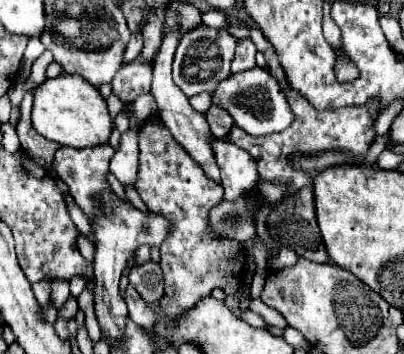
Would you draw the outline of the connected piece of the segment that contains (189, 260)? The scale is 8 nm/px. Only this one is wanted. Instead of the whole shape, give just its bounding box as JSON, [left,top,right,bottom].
[135,121,245,321]

